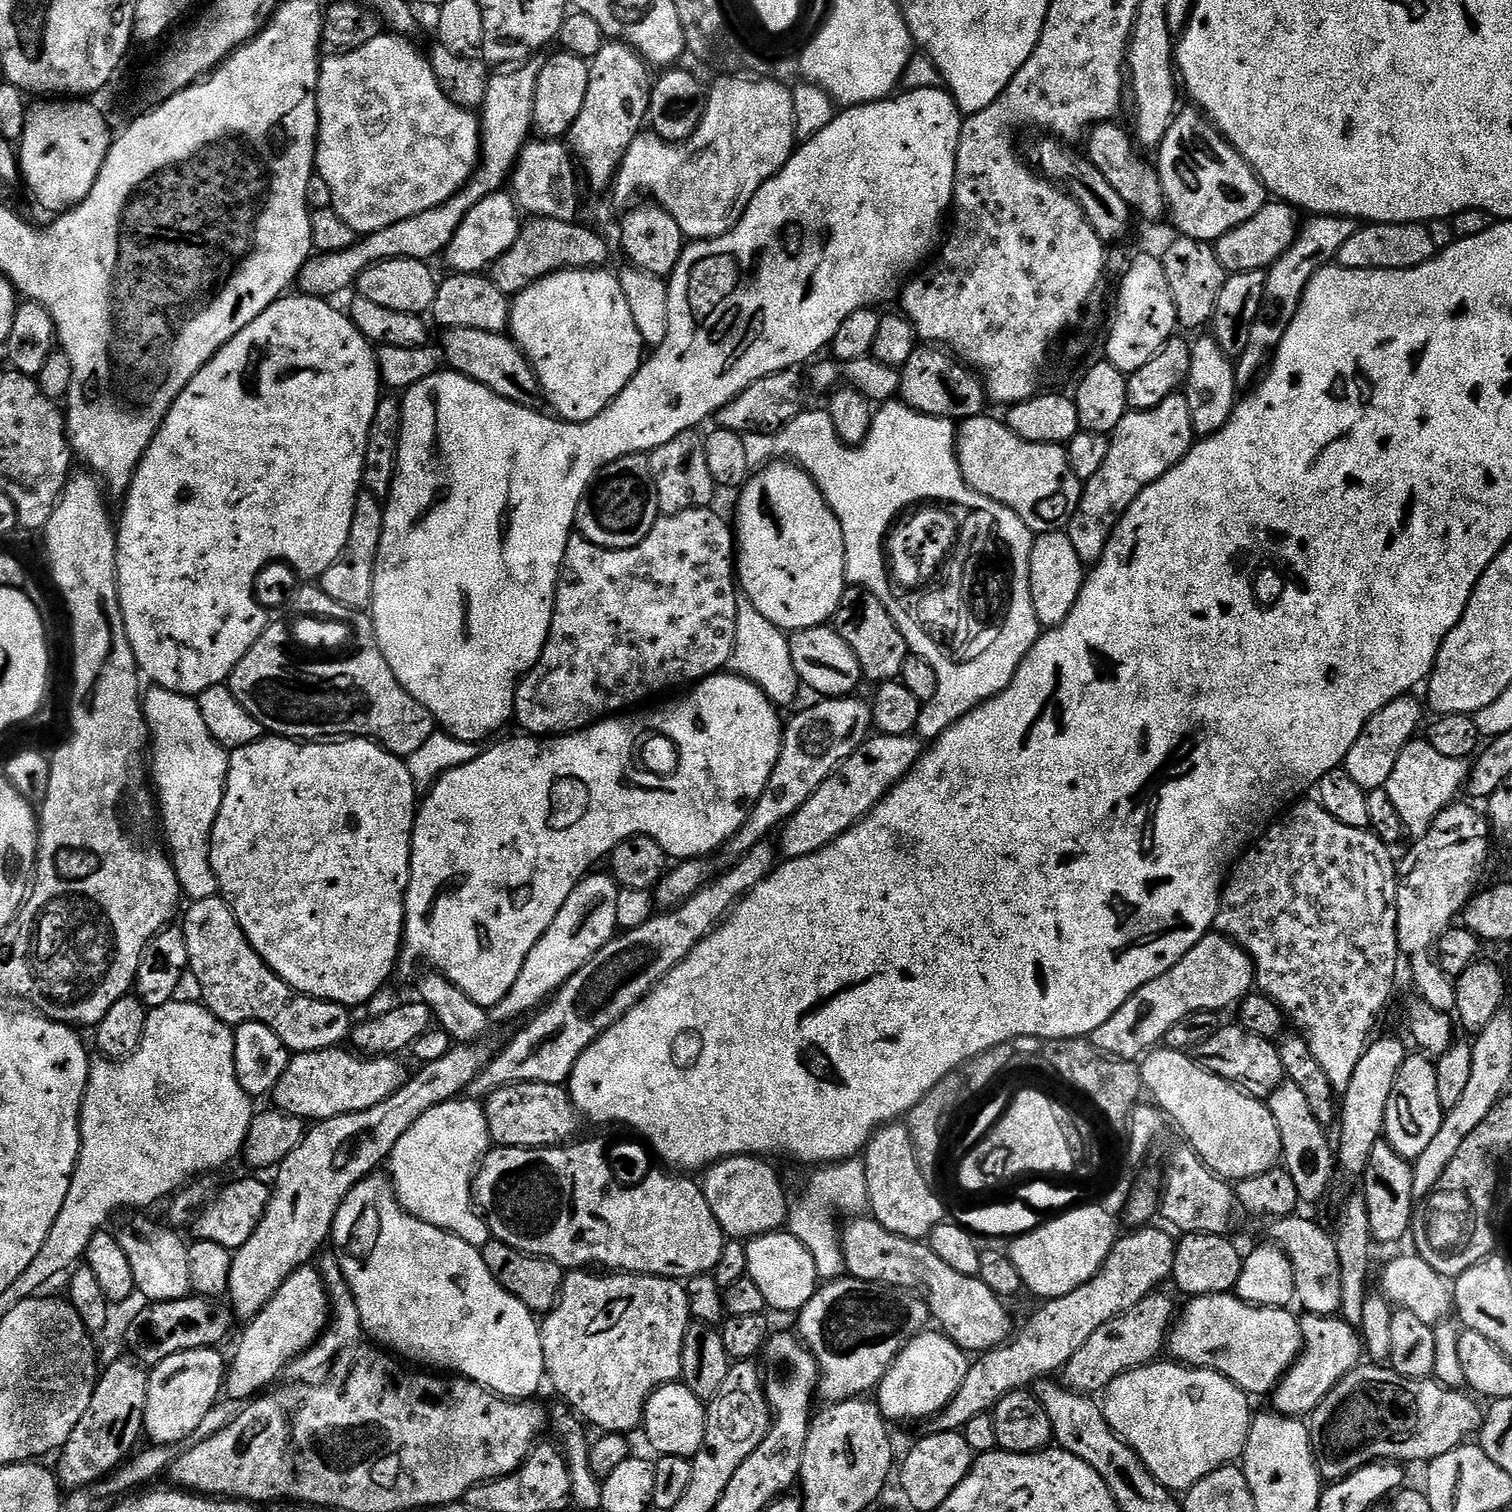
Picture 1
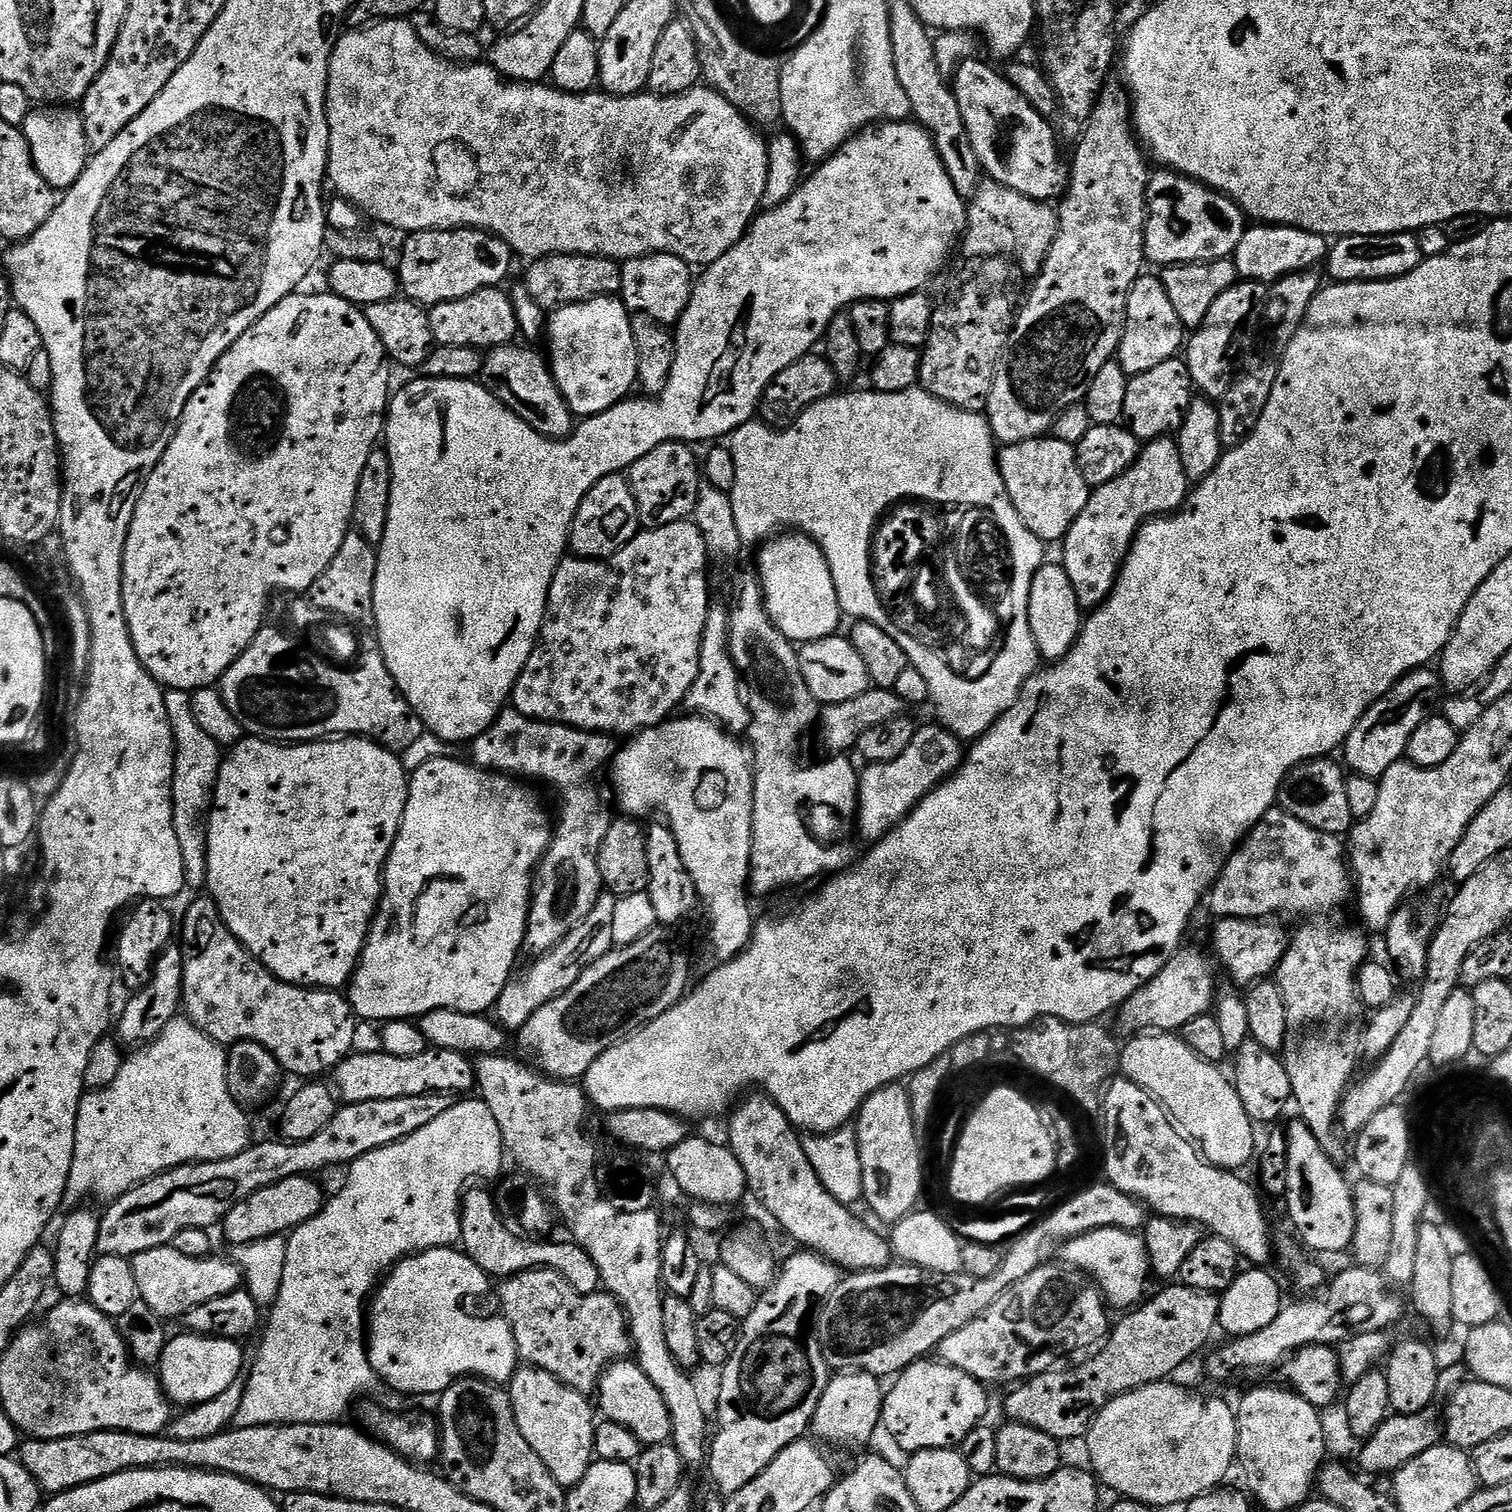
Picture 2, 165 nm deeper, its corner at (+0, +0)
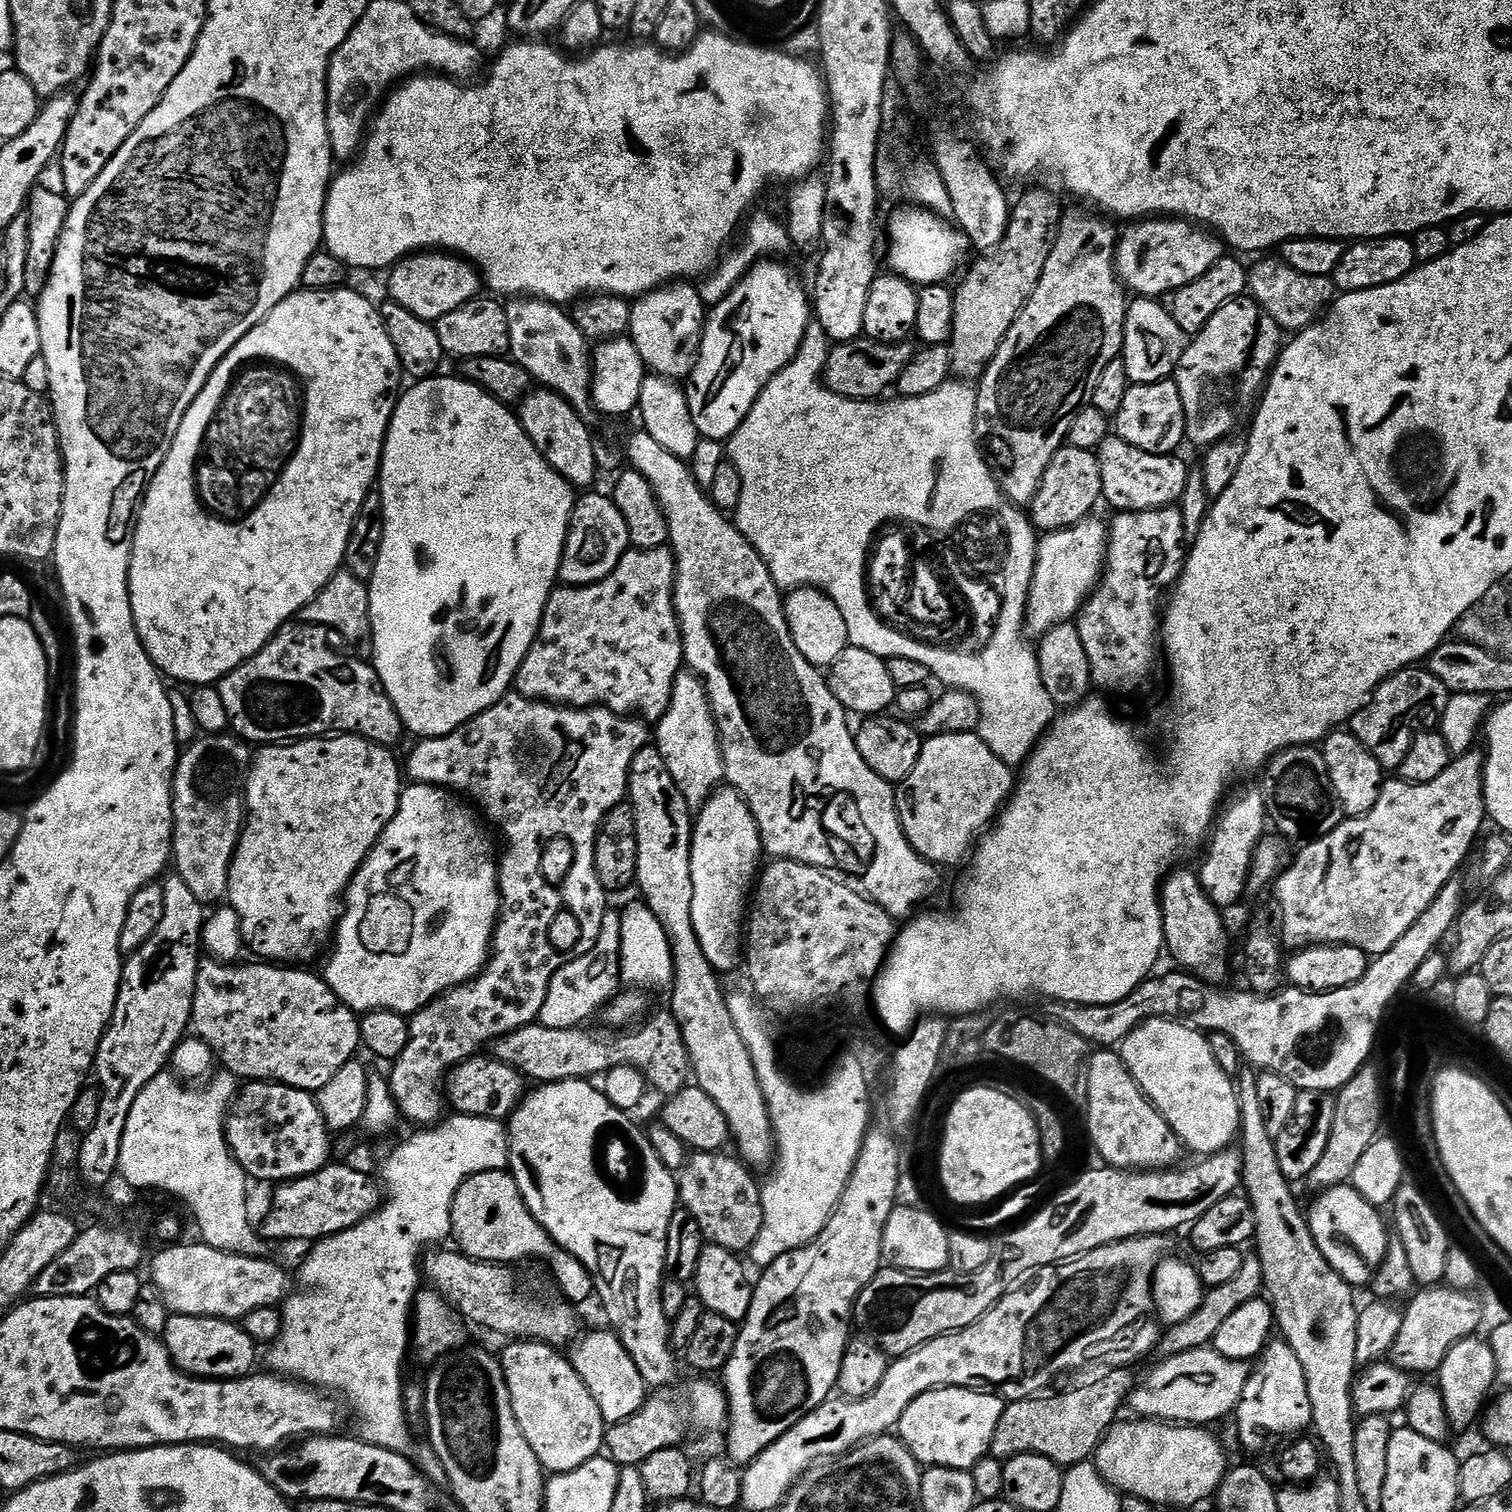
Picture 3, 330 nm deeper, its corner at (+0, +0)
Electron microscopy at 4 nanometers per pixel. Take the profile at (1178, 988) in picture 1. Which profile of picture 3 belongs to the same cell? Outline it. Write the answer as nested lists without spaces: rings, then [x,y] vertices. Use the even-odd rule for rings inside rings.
[[[1473,750],[1467,752],[1465,756],[1455,757],[1452,765],[1446,770],[1442,770],[1442,774],[1438,774],[1438,778],[1434,778],[1434,782],[1408,784],[1399,778],[1385,779],[1384,785],[1382,785],[1378,794],[1378,802],[1374,802],[1374,810],[1370,810],[1364,816],[1345,819],[1344,823],[1339,824],[1333,832],[1305,843],[1308,845],[1297,856],[1295,853],[1291,857],[1290,865],[1274,881],[1276,900],[1280,903],[1278,928],[1282,933],[1282,944],[1285,949],[1299,950],[1318,944],[1349,944],[1351,948],[1367,952],[1369,957],[1384,956],[1386,950],[1390,950],[1394,946],[1394,942],[1398,942],[1398,938],[1402,938],[1402,934],[1406,934],[1406,930],[1410,930],[1410,926],[1414,926],[1414,922],[1418,922],[1418,918],[1422,918],[1426,906],[1430,906],[1430,902],[1434,902],[1434,898],[1438,898],[1442,886],[1449,884],[1457,875],[1456,871],[1459,870],[1460,863],[1464,859],[1466,859],[1465,861],[1469,859],[1470,853],[1481,835],[1480,827],[1486,824],[1486,813],[1484,811],[1484,756],[1481,753],[1478,754],[1478,752]]]

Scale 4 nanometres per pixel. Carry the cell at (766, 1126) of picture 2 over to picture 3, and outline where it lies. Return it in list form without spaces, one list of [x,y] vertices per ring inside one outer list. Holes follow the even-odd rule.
[[[645,746],[638,750],[638,754],[634,754],[634,762],[628,771],[628,791],[627,799],[630,801],[634,810],[634,818],[638,826],[638,870],[636,871],[635,883],[640,884],[640,892],[643,903],[648,905],[648,909],[658,918],[658,922],[662,922],[662,926],[668,935],[668,941],[672,947],[672,983],[670,985],[670,993],[672,992],[672,1005],[670,1011],[675,1017],[680,1029],[682,1030],[682,1038],[686,1042],[686,1050],[688,1051],[688,1063],[690,1065],[691,1075],[694,1077],[695,1087],[706,1090],[706,1094],[710,1094],[710,1098],[714,1098],[714,1102],[722,1109],[722,1114],[726,1114],[726,1122],[730,1126],[730,1140],[734,1145],[735,1151],[738,1153],[739,1159],[747,1164],[749,1169],[757,1170],[756,1168],[767,1169],[774,1160],[774,1141],[772,1139],[772,1123],[768,1117],[768,1103],[762,1094],[762,1086],[758,1086],[758,1074],[754,1074],[754,1062],[750,1059],[750,1050],[746,1050],[746,1042],[742,1042],[742,1034],[738,1034],[738,1026],[734,1026],[734,1018],[730,1018],[730,1010],[726,1001],[724,990],[720,990],[720,982],[716,969],[710,966],[710,962],[706,962],[706,954],[702,954],[702,942],[698,942],[698,934],[694,930],[694,918],[692,917],[692,903],[694,902],[694,882],[692,881],[692,830],[694,827],[694,812],[688,806],[686,800],[682,796],[681,790],[675,786],[670,772],[667,770],[666,758],[662,758],[662,754],[655,746]]]

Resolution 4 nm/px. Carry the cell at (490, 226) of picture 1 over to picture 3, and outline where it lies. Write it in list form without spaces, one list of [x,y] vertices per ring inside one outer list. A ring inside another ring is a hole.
[[[443,250],[405,256],[392,265],[387,276],[391,303],[400,304],[410,310],[410,314],[418,314],[418,318],[429,322],[442,318],[442,314],[450,314],[450,310],[458,310],[458,306],[477,299],[482,292],[482,276],[476,265],[463,256]]]

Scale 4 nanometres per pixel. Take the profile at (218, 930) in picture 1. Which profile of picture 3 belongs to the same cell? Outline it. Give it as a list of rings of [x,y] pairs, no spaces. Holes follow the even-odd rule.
[[[208,958],[201,963],[196,975],[196,989],[194,990],[194,1006],[192,1007],[191,1031],[199,1039],[204,1041],[204,1045],[210,1049],[213,1057],[220,1060],[225,1069],[233,1076],[244,1082],[275,1082],[285,1084],[291,1088],[301,1088],[304,1092],[317,1093],[342,1066],[346,1066],[348,1060],[357,1055],[356,1048],[361,1047],[360,1043],[360,1022],[357,1013],[346,1007],[340,999],[330,990],[330,986],[319,975],[312,972],[303,972],[300,966],[277,966],[272,962],[256,962],[260,964],[240,964],[241,962],[221,962],[215,958]]]

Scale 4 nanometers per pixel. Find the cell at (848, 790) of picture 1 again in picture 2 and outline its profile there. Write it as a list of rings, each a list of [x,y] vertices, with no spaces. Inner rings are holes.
[[[933,722],[917,727],[914,742],[906,746],[906,754],[902,754],[894,762],[868,764],[860,772],[860,803],[858,805],[858,832],[868,842],[875,842],[903,822],[931,795],[940,784],[956,773],[966,752],[960,737],[955,736],[947,728]]]

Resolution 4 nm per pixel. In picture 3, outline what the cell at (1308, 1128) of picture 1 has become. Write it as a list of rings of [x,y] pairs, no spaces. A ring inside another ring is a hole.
[[[1351,1183],[1340,1184],[1336,1188],[1325,1188],[1307,1209],[1308,1225],[1314,1234],[1318,1250],[1330,1262],[1330,1266],[1353,1286],[1367,1285],[1370,1270],[1377,1268],[1388,1249],[1390,1230],[1384,1226],[1381,1209],[1376,1208]]]

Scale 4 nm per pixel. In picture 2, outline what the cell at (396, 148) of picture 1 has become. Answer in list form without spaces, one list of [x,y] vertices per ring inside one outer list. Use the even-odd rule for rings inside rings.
[[[407,19],[381,20],[367,26],[357,27],[356,32],[345,31],[340,39],[336,41],[336,49],[332,51],[332,57],[328,63],[328,87],[324,97],[324,109],[328,112],[328,175],[327,183],[336,187],[335,195],[342,200],[348,200],[361,213],[364,212],[372,220],[385,224],[388,228],[397,228],[403,234],[413,232],[434,232],[442,228],[483,228],[491,232],[499,240],[504,240],[517,257],[539,258],[542,256],[556,256],[562,254],[578,254],[579,256],[605,256],[617,262],[633,260],[639,256],[648,256],[651,252],[669,252],[686,263],[693,266],[707,266],[718,258],[722,258],[748,231],[749,224],[756,219],[758,211],[764,202],[764,191],[766,190],[766,174],[768,173],[768,140],[760,137],[761,129],[753,124],[739,108],[736,108],[727,100],[721,92],[717,92],[711,86],[697,86],[683,92],[680,96],[653,96],[651,94],[637,94],[634,96],[609,96],[603,90],[591,92],[561,92],[555,86],[549,86],[544,82],[534,84],[518,84],[511,80],[505,80],[498,69],[487,62],[478,64],[454,64],[434,55],[424,45],[422,38],[418,38],[416,27]]]

